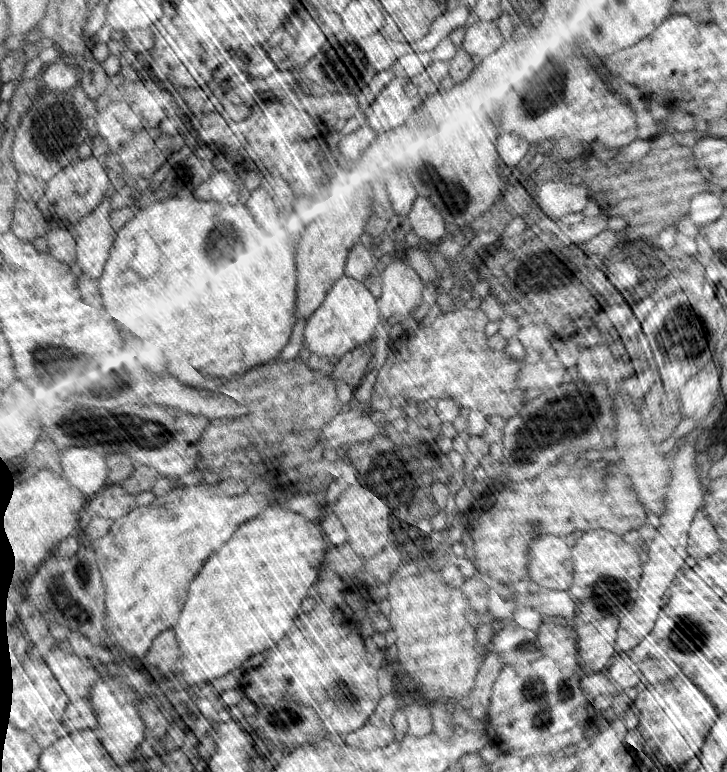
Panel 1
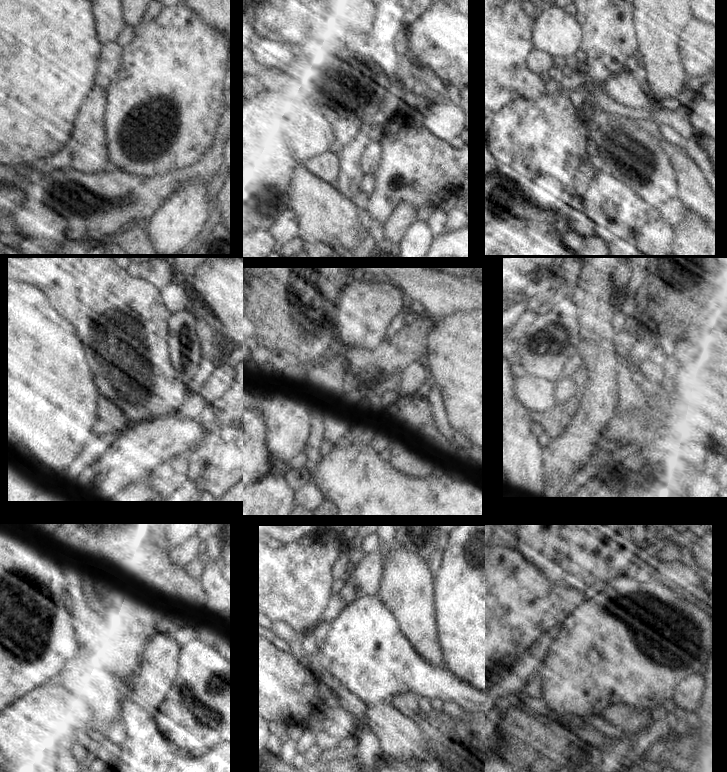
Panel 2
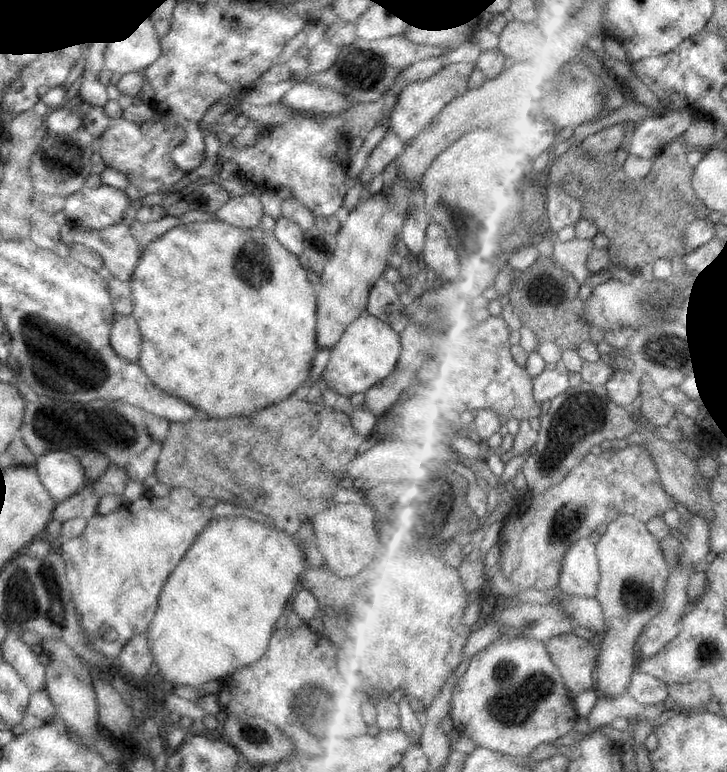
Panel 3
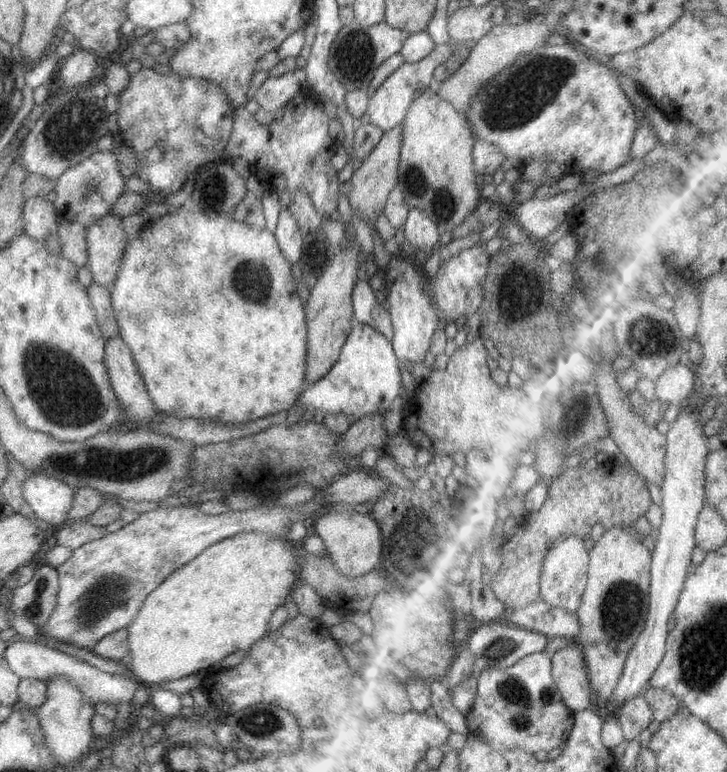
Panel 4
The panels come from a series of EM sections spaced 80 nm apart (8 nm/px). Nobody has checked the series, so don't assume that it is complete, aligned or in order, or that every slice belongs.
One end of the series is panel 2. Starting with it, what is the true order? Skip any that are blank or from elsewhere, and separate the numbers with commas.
2, 4, 1, 3

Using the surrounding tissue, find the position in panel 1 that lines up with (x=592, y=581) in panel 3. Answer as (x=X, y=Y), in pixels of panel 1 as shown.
(x=570, y=579)

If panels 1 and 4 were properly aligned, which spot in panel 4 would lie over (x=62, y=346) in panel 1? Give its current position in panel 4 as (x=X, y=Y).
(x=45, y=337)

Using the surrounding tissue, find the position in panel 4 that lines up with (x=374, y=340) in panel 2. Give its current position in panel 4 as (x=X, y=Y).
(x=342, y=565)

